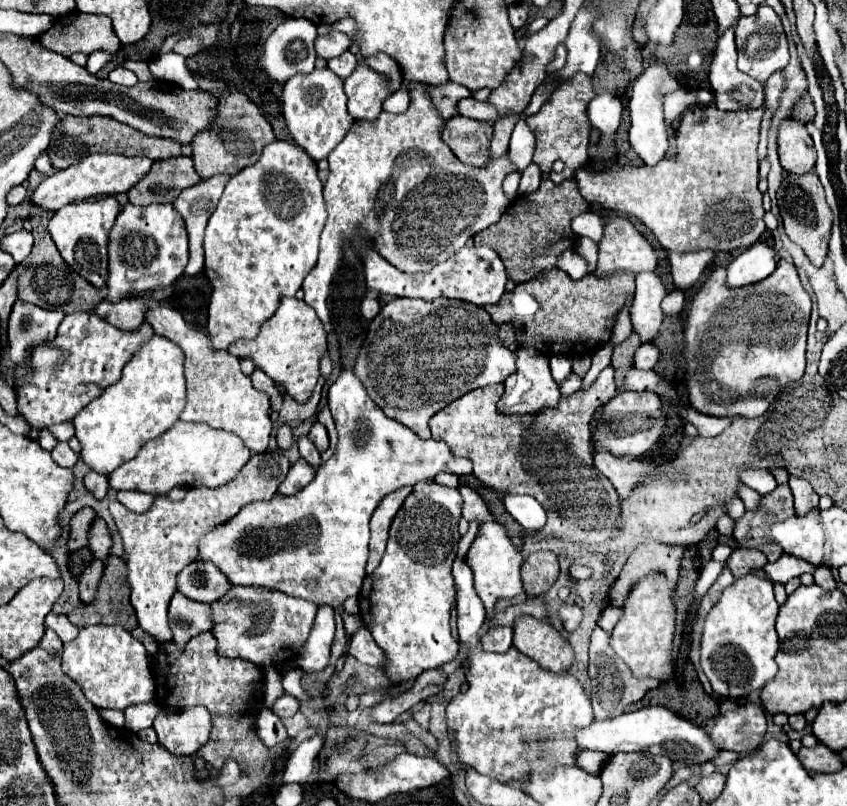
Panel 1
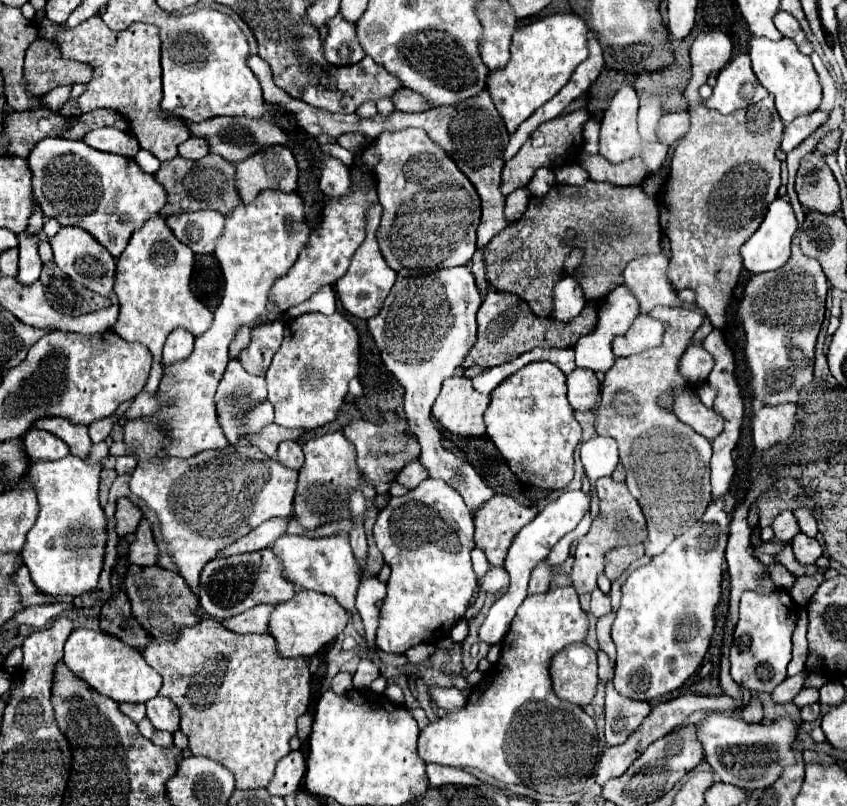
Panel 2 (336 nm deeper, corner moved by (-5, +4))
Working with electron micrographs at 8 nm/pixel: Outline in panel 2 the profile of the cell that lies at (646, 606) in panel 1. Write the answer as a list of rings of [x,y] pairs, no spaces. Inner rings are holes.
[[[710,504],[704,516],[678,536],[662,554],[646,566],[634,570],[622,586],[620,608],[612,624],[612,640],[618,650],[614,686],[632,700],[654,700],[680,688],[702,664],[714,632],[714,608],[720,600],[720,582],[724,566],[724,548],[728,540],[728,514],[722,504]]]

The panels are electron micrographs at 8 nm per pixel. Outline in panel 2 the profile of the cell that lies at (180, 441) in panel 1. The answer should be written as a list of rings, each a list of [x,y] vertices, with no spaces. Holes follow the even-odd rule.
[[[120,456],[118,462],[116,462],[116,472],[118,474],[134,472],[134,468],[136,468],[136,458],[134,456]]]

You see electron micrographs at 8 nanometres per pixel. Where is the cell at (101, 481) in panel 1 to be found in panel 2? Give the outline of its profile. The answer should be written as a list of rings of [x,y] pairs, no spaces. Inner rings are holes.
[[[50,418],[50,420],[38,420],[38,424],[34,424],[34,428],[42,428],[54,436],[60,436],[70,452],[82,460],[88,458],[90,448],[92,448],[92,440],[88,436],[88,428],[82,424],[70,424],[68,420],[58,420],[58,418]]]

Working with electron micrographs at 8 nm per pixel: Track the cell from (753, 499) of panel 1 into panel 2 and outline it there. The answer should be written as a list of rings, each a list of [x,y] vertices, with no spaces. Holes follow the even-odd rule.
[[[784,510],[784,512],[780,512],[780,514],[774,518],[772,530],[774,530],[774,534],[776,534],[778,538],[782,538],[784,542],[790,542],[790,540],[794,538],[794,534],[800,532],[798,522],[796,522],[796,518],[792,516],[790,510]]]

